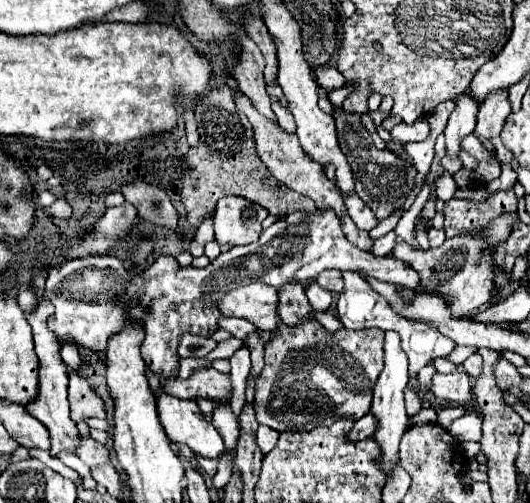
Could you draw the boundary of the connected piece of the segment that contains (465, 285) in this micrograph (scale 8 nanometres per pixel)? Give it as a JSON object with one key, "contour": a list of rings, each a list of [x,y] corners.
{"contour":[[[469,234],[445,240],[439,248],[431,248],[431,250],[421,250],[421,248],[415,250],[405,242],[397,240],[391,255],[404,263],[411,264],[423,284],[423,288],[419,290],[425,294],[439,294],[445,300],[445,304],[451,308],[451,314],[455,318],[465,318],[469,312],[487,304],[487,300],[491,298],[491,290],[493,290],[491,252],[487,248],[483,250],[479,242]]]}

